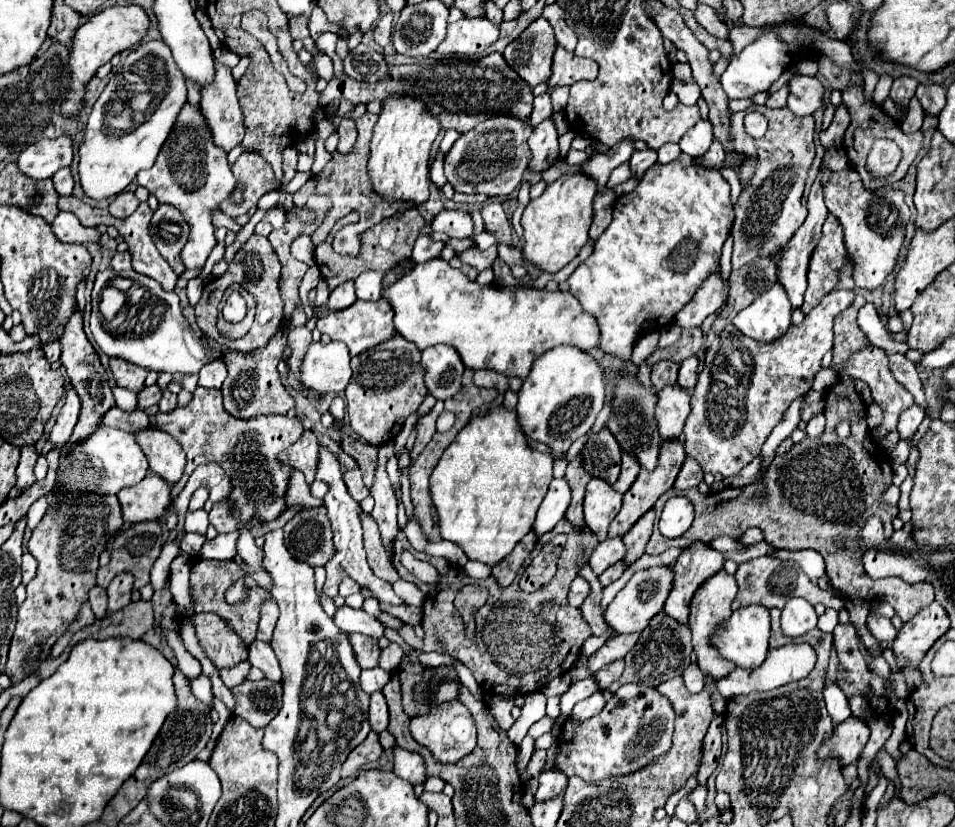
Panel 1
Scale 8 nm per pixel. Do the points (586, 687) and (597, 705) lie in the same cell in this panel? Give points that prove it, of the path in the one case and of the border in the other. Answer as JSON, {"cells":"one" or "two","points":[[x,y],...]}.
{"cells":"two","points":[[568,717],[577,702],[600,691]]}

